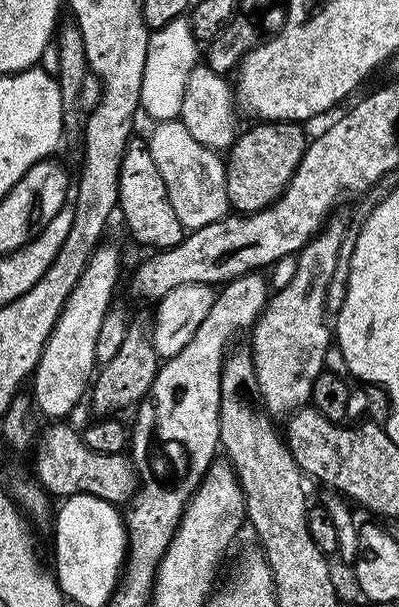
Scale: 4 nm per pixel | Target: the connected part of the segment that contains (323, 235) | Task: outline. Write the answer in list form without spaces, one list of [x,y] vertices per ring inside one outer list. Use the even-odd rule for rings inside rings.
[[[337,215],[330,216],[321,226],[321,230],[296,254],[297,266],[293,269],[293,278],[278,293],[276,290],[270,296],[265,312],[253,325],[251,348],[255,375],[258,377],[261,392],[261,404],[264,405],[265,412],[274,418],[285,419],[298,409],[306,408],[311,402],[311,387],[315,387],[315,379],[320,373],[326,372],[327,351],[335,337],[331,328],[331,317],[327,312],[327,291],[331,287],[331,279],[335,276],[335,267],[339,267],[339,247],[346,244],[346,241],[344,223]]]

